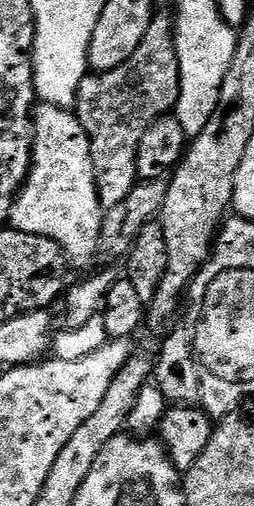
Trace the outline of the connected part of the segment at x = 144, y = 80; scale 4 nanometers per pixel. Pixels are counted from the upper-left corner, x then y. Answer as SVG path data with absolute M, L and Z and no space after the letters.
M153 16L138 51L114 71L92 73L80 78L74 112L92 140L92 158L96 168L96 190L105 210L118 207L138 183L136 160L142 135L158 118L171 114L180 94L180 64L176 50L176 26L173 18Z

